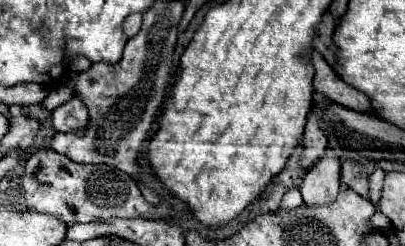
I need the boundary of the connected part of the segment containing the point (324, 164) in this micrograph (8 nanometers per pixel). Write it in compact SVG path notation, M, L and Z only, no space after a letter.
M323 156L313 164L299 188L305 204L329 204L339 192L339 174L341 174L341 160L335 156Z

